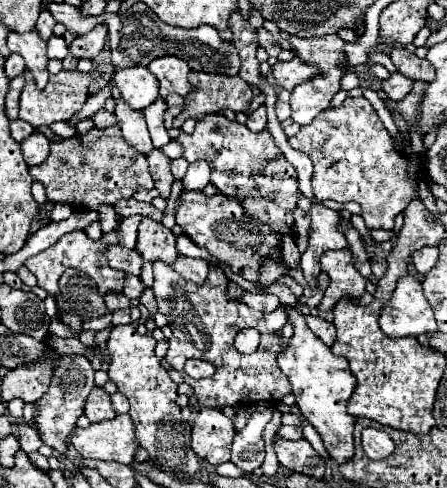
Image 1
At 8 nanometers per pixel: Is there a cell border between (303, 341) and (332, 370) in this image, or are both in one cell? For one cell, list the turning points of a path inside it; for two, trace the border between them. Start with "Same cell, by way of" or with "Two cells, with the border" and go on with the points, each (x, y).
Same cell, by way of (319, 352)

